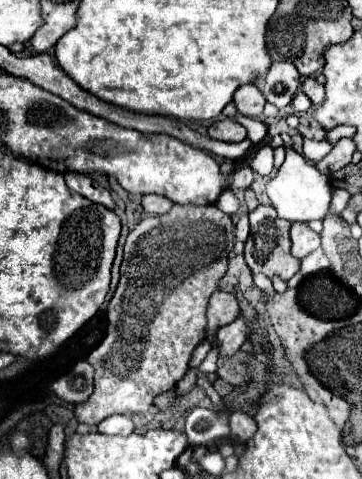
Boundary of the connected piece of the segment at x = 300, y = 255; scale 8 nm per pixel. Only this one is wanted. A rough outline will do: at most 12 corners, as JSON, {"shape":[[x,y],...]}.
{"shape":[[304,223],[290,229],[292,255],[304,259],[320,247],[320,235]]}

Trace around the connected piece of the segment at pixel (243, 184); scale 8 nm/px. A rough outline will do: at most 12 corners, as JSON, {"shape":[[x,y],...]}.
{"shape":[[250,167],[236,171],[238,189],[248,189],[254,171]]}

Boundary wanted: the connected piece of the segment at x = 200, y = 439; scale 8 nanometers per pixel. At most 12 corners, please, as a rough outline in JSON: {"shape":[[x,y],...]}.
{"shape":[[194,407],[186,435],[194,447],[230,435],[230,411]]}

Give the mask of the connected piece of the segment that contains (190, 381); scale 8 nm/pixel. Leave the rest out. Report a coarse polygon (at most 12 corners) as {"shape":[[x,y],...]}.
{"shape":[[197,368],[189,369],[177,383],[179,395],[185,395],[195,386]]}

